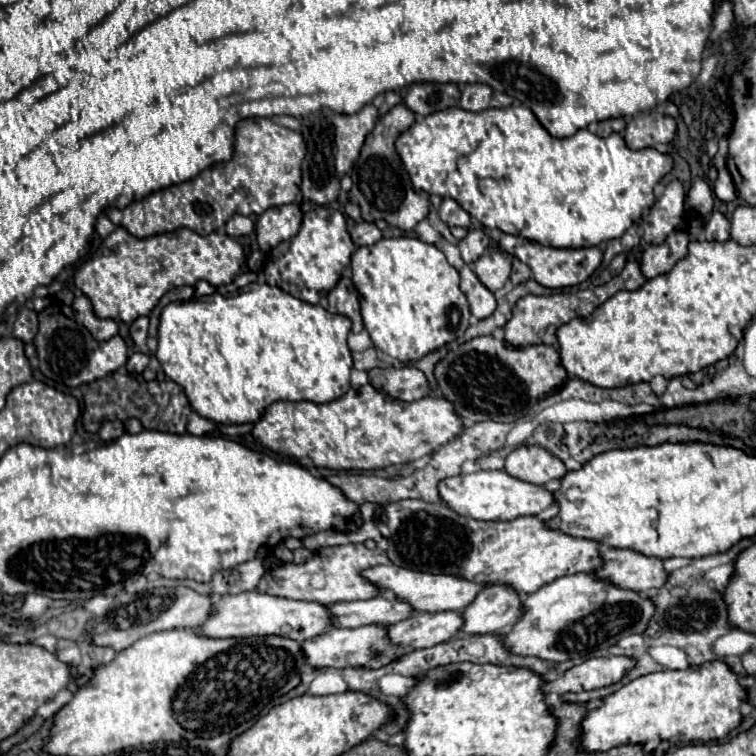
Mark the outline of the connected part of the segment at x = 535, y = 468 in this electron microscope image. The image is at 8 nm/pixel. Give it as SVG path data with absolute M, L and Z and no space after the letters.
M521 445L509 453L505 471L521 481L545 485L551 479L563 477L567 467L559 457L547 453L541 445Z

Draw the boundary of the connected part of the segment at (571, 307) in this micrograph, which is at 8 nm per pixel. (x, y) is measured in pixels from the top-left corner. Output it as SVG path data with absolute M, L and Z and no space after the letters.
M629 261L625 269L615 275L609 283L585 291L575 291L575 293L555 293L555 295L527 295L521 297L513 309L513 317L505 325L505 341L513 347L527 347L527 345L557 345L557 329L565 325L571 319L583 319L589 317L597 305L613 297L619 289L639 289L643 285L645 277L639 269L637 261Z

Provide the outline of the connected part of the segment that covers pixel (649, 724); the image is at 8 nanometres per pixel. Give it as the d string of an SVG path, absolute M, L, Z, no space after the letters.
M715 659L685 671L667 669L639 677L603 701L603 707L589 711L583 719L581 739L583 749L589 753L653 739L671 743L709 743L725 739L743 723L739 705L747 701L747 689L727 663Z

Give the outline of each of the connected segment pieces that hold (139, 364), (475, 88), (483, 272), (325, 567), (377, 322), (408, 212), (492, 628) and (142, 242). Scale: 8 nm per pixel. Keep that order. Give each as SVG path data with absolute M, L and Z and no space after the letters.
M137 351L137 353L133 353L133 355L129 357L129 361L127 361L127 371L129 371L129 373L143 373L143 369L145 369L147 365L149 365L149 355Z
M465 85L461 95L461 107L467 111L485 111L491 107L493 89L487 85Z
M487 251L473 263L473 271L489 291L499 291L511 275L511 261L501 251Z
M349 543L349 545L337 545L337 547L325 547L313 553L311 559L307 559L301 565L295 563L285 563L277 569L271 569L265 573L261 579L257 591L267 593L267 595L277 595L277 597L287 597L287 599L305 599L305 601L317 601L325 605L341 603L341 601L357 601L357 599L371 599L381 595L381 589L377 585L371 585L361 571L389 563L387 553L377 547L377 549L367 549L363 543Z
M385 237L371 247L359 247L353 253L351 269L353 269L353 283L359 291L363 325L369 331L373 345L379 351L403 363L419 361L427 353L433 353L439 347L461 337L469 327L471 311L463 291L459 289L461 283L459 271L453 265L449 265L445 253L439 251L435 245L429 245L413 237L397 237L397 239Z
M401 103L395 105L385 117L381 117L371 135L363 145L359 159L353 165L353 189L349 191L349 199L361 207L363 219L373 223L377 219L385 219L387 223L411 231L419 221L423 221L429 213L429 195L423 191L415 191L399 155L395 153L395 141L401 131L415 123L415 115Z
M489 585L477 599L463 611L463 631L465 633L499 633L515 625L523 617L523 605L519 605L521 595L511 589L511 585Z
M117 227L99 243L95 257L77 269L75 285L91 299L97 317L133 323L137 317L149 315L157 301L173 287L195 285L201 279L213 287L231 283L243 261L243 247L227 233L203 237L191 229L177 229L139 239L127 229Z

